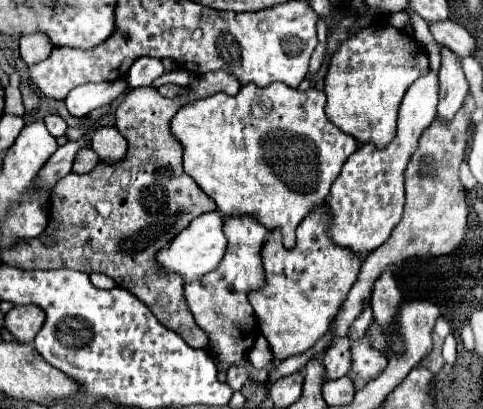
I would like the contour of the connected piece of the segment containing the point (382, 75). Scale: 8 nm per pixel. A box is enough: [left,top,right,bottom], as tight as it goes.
[325,21,429,147]

